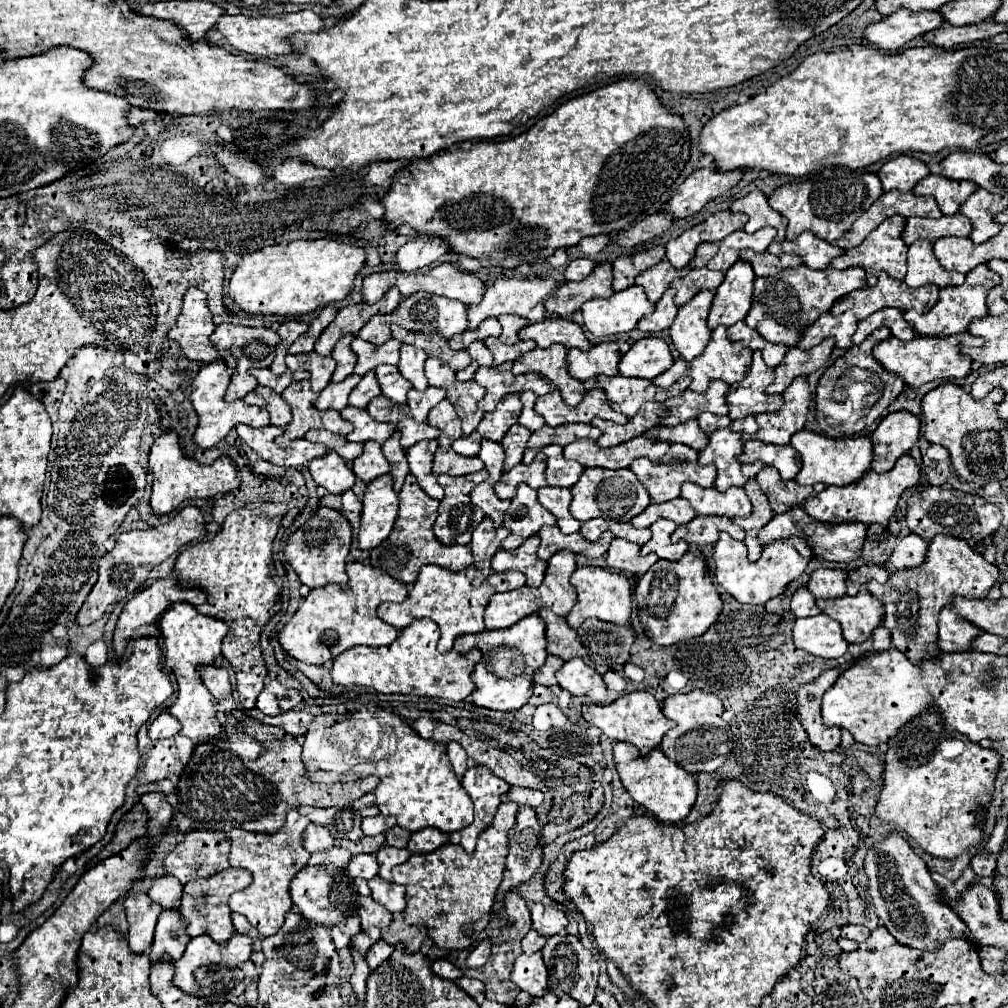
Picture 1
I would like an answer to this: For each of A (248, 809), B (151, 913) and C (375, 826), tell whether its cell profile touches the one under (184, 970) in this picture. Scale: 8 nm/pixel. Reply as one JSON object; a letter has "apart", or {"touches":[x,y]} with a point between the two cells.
{"A":"apart","B":"apart","C":"apart"}

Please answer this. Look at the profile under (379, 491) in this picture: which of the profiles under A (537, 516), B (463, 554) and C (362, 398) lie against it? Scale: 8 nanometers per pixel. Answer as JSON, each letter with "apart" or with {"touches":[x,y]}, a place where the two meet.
{"A":"apart","B":{"touches":[393,524]},"C":"apart"}

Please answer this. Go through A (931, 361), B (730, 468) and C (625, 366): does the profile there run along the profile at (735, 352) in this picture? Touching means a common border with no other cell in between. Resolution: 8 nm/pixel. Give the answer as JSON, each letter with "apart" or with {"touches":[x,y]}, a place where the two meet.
{"A":"apart","B":"apart","C":{"touches":[664,371]}}

